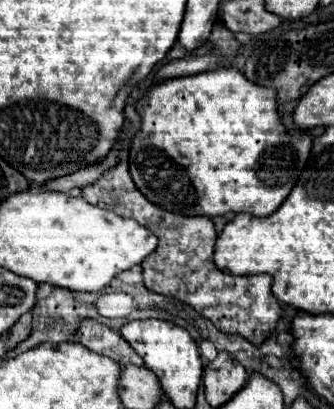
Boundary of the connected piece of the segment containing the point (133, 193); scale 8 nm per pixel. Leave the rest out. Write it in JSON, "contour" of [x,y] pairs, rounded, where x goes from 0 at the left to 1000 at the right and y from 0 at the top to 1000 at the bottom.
{"contour":[[[356,340],[344,345],[338,364],[356,364],[350,403],[320,413],[284,447],[254,452],[243,467],[243,482],[260,496],[278,496],[290,506],[326,511],[362,531],[404,535],[434,560],[446,560],[470,584],[470,609],[422,643],[428,658],[428,697],[476,721],[524,726],[554,746],[572,746],[596,770],[620,775],[656,809],[722,819],[757,844],[781,844],[805,814],[823,804],[841,751],[829,731],[811,716],[811,672],[775,677],[704,677],[686,667],[668,667],[638,643],[638,599],[650,584],[644,555],[626,531],[554,531],[554,526],[518,526],[452,491],[440,491],[422,467],[398,452],[398,438],[386,428],[380,403],[380,374],[386,350],[356,355]]]}

